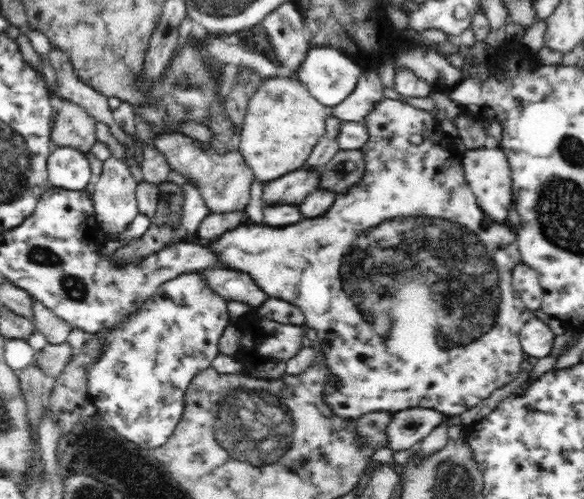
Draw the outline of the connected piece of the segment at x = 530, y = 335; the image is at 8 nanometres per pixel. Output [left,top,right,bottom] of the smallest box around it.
[519,313,555,359]

